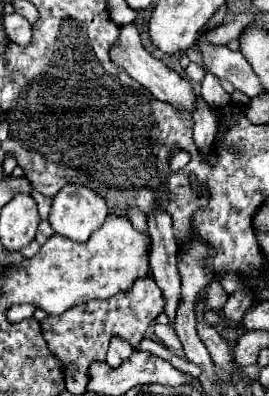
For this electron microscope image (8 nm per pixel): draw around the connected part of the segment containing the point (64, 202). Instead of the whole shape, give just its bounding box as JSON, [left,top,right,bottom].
[50,186,108,242]

